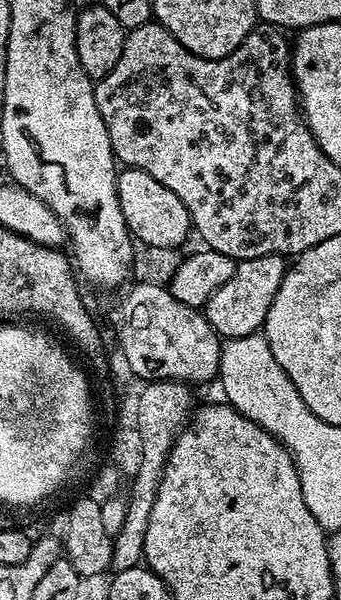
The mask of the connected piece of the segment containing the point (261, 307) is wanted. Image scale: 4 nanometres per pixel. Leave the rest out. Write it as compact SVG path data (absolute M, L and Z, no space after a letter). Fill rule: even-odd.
M264 255L260 259L239 261L232 271L232 279L208 299L204 312L208 323L223 339L243 337L259 332L268 319L268 311L272 307L272 299L276 299L276 291L280 291L280 283L288 268L287 258L276 255Z

